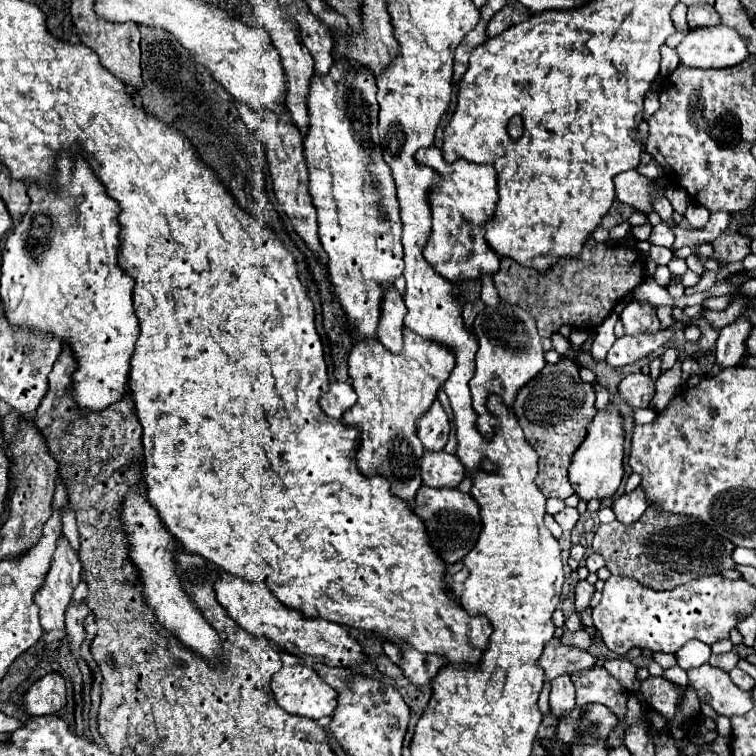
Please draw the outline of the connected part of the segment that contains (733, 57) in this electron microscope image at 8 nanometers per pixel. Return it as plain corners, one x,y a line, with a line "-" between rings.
725,25
699,27
677,45
679,65
699,69
723,69
739,65
749,57
741,35

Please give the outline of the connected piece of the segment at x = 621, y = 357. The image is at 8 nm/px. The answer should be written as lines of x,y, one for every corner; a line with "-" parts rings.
677,321
669,329
663,329
663,331
655,333
655,335
635,335
635,337
633,335
623,335
621,339
617,339
613,343
613,347
609,349
605,361
607,361
609,367
623,367
623,365
635,363
641,357
645,357
645,355
661,349
681,329
685,329
685,323

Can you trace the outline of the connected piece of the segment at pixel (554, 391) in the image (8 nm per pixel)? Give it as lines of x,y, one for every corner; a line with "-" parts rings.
563,357
559,363
547,363
523,389
519,389
513,411
525,431
525,439
539,453
537,485
545,497
565,499
573,495
567,469
575,449
587,435
587,425
595,417
595,391
591,383
581,381
579,365

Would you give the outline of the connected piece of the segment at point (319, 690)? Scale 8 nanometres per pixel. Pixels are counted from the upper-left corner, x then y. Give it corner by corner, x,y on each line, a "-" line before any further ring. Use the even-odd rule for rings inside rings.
303,663
283,667
279,673
275,673
271,679
271,689
273,689
275,701
279,703
279,707
283,707
291,715
309,717
317,721
323,717
331,717
337,707
337,693
317,675
313,667
303,665

